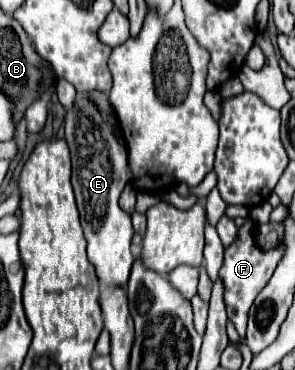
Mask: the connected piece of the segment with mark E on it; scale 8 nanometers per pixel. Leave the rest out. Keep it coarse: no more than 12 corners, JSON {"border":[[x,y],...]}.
{"border":[[85,92],[65,112],[71,184],[101,286],[135,260],[113,114]]}

